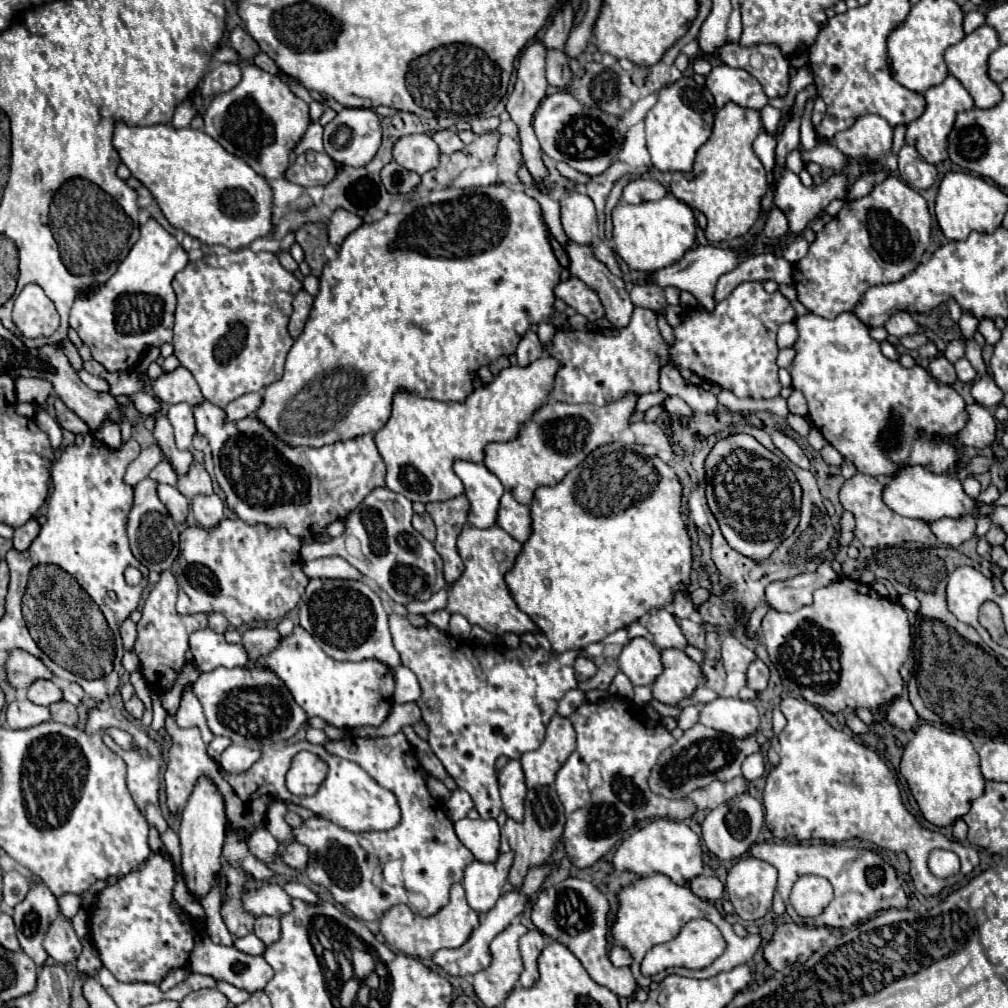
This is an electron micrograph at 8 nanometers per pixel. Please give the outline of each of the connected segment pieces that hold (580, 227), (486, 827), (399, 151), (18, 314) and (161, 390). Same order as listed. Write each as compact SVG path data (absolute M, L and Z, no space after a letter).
M565 191L565 197L561 201L561 225L571 241L581 245L593 243L595 219L595 207L589 195Z
M459 819L455 833L477 861L493 863L499 855L499 825L495 819Z
M405 135L393 147L393 159L419 175L437 167L439 147L431 135Z
M29 283L15 299L13 307L13 321L23 331L25 337L39 337L43 335L45 317L47 317L49 297L37 287L37 283Z
M181 365L169 373L163 373L159 379L155 379L153 393L163 403L185 401L193 407L203 401L203 395L201 395L201 389L199 389L195 377Z

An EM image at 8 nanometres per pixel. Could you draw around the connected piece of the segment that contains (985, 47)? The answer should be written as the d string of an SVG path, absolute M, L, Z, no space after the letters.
M981 25L979 29L975 29L973 33L965 35L959 43L951 45L951 47L945 51L945 63L947 63L949 73L961 81L961 85L963 85L963 87L969 91L969 95L973 97L975 107L979 107L979 109L991 109L991 107L995 107L995 105L1001 101L1001 97L1003 97L1003 93L1001 93L1001 89L997 87L997 83L993 83L993 81L989 79L989 75L987 75L987 57L989 57L999 45L1001 45L1001 43L999 43L999 39L997 39L995 29L989 27L989 25Z

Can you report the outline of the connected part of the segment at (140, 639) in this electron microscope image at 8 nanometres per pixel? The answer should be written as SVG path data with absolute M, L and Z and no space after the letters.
M163 571L159 583L153 585L149 597L145 599L143 605L143 617L137 623L137 641L135 641L135 653L141 659L143 673L147 675L149 683L149 673L153 675L153 687L159 691L169 691L177 675L181 673L181 667L185 665L185 653L189 649L189 635L191 631L205 629L207 627L207 615L197 613L197 615L179 615L175 611L175 601L177 601L177 583L171 571Z

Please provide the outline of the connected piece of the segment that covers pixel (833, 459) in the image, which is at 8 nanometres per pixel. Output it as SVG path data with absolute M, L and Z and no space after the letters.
M825 445L825 447L821 449L821 455L823 455L823 459L825 459L829 465L841 465L841 463L843 463L843 455L841 455L833 445Z

